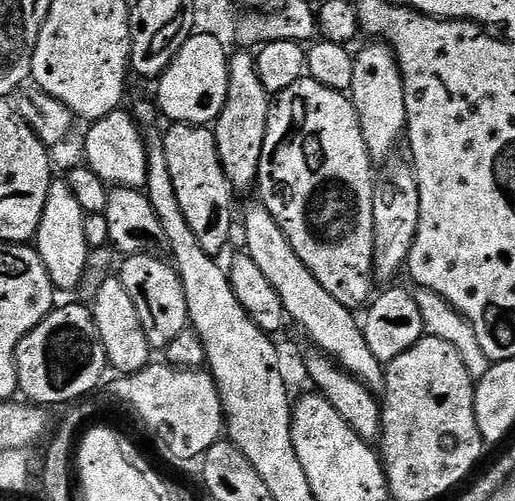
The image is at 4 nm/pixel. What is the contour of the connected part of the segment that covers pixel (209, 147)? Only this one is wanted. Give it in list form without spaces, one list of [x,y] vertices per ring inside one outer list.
[[[172,123],[171,129],[163,132],[165,146],[165,162],[169,162],[169,174],[173,178],[173,190],[177,194],[177,203],[181,206],[181,214],[185,214],[185,222],[189,222],[189,230],[197,234],[197,242],[201,242],[201,250],[205,254],[218,257],[219,252],[227,248],[231,240],[231,223],[235,220],[236,189],[232,188],[225,170],[221,166],[221,158],[217,154],[215,133],[210,127],[201,124]]]

